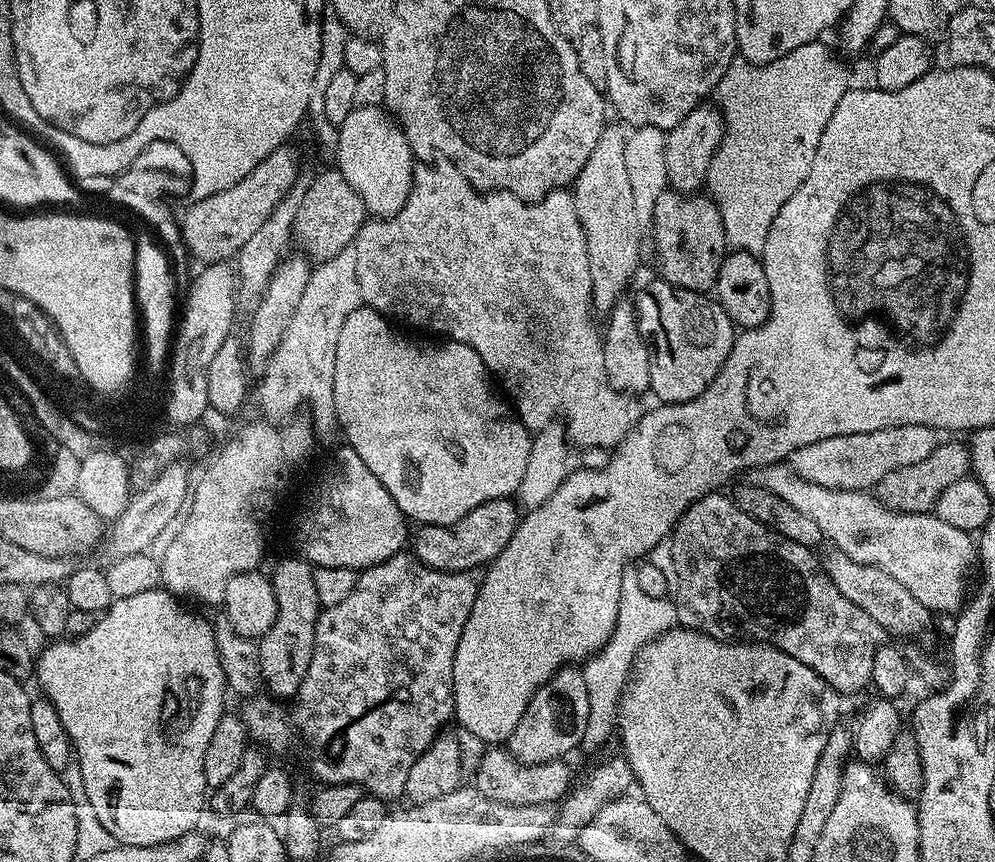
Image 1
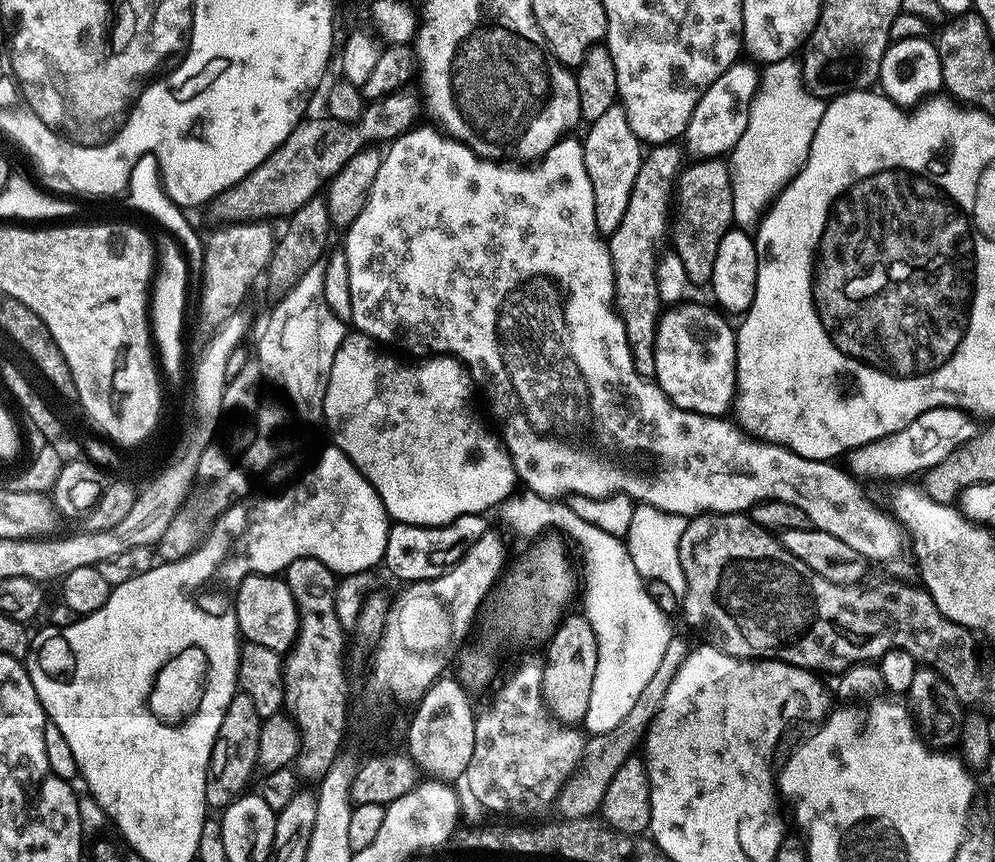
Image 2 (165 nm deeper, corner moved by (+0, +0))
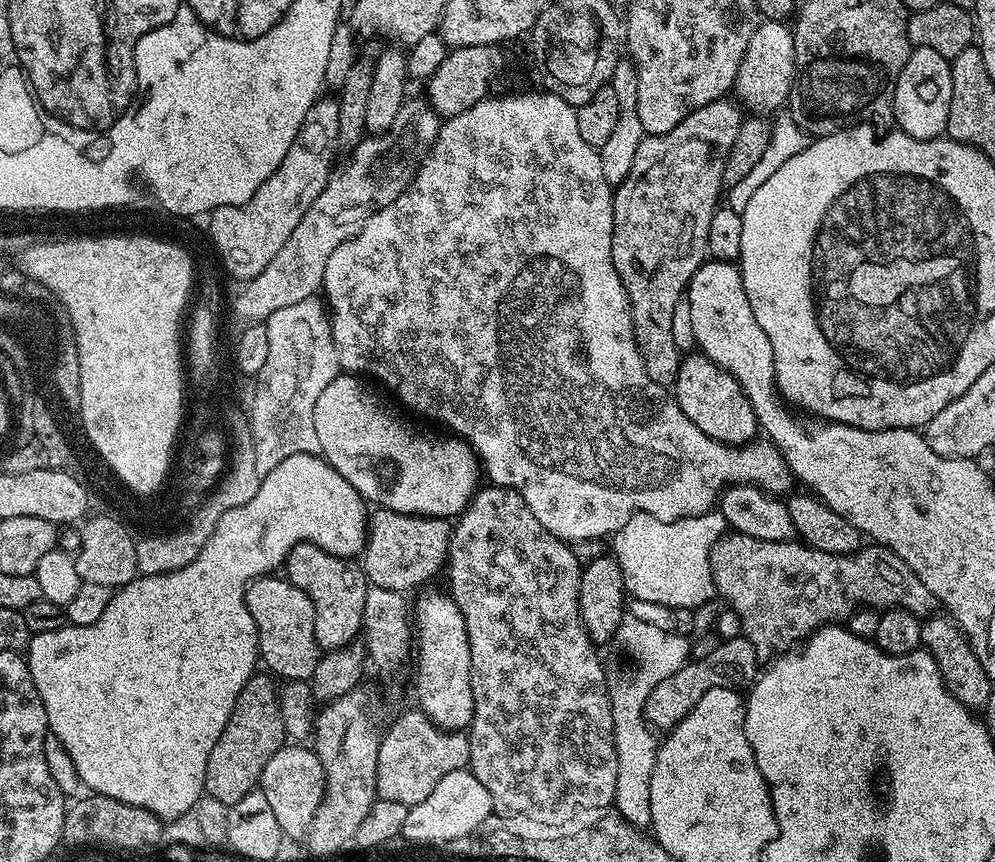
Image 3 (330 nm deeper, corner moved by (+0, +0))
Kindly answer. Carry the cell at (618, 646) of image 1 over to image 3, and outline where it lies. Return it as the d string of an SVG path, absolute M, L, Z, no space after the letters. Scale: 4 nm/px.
M632 614L625 615L615 639L632 655L636 669L632 676L611 685L612 722L614 728L614 746L618 758L618 776L616 778L615 811L626 822L635 828L647 829L651 825L650 818L650 774L654 774L654 762L658 740L655 740L653 729L644 720L644 703L647 695L654 690L658 682L669 678L680 667L690 660L689 637L659 628L648 620L639 620Z

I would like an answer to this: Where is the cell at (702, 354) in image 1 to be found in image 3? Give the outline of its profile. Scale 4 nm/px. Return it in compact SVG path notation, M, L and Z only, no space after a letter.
M688 354L681 359L674 395L682 414L710 438L723 444L739 446L758 436L756 415L742 390L742 386L730 373L722 370L709 356Z

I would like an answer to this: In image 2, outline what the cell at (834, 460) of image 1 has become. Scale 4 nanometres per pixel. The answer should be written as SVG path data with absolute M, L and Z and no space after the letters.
M931 408L918 414L918 418L914 418L914 422L910 422L910 426L881 440L875 440L869 444L863 444L860 448L852 449L847 457L847 460L849 459L847 467L858 478L861 478L860 476L912 478L915 477L912 476L915 472L924 474L928 469L938 466L938 462L942 462L942 458L950 458L950 454L954 454L954 450L958 450L958 446L970 442L976 436L978 424L976 425L972 420L975 419L963 408Z

